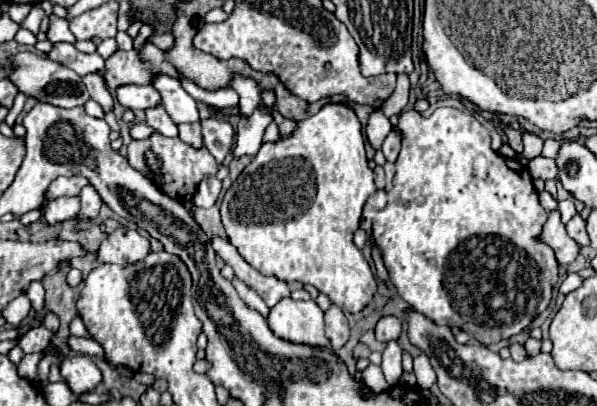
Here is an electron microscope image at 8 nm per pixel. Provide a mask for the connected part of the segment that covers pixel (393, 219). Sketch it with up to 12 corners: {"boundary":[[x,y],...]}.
{"boundary":[[402,111],[372,223],[418,313],[482,345],[558,281],[528,169]]}

